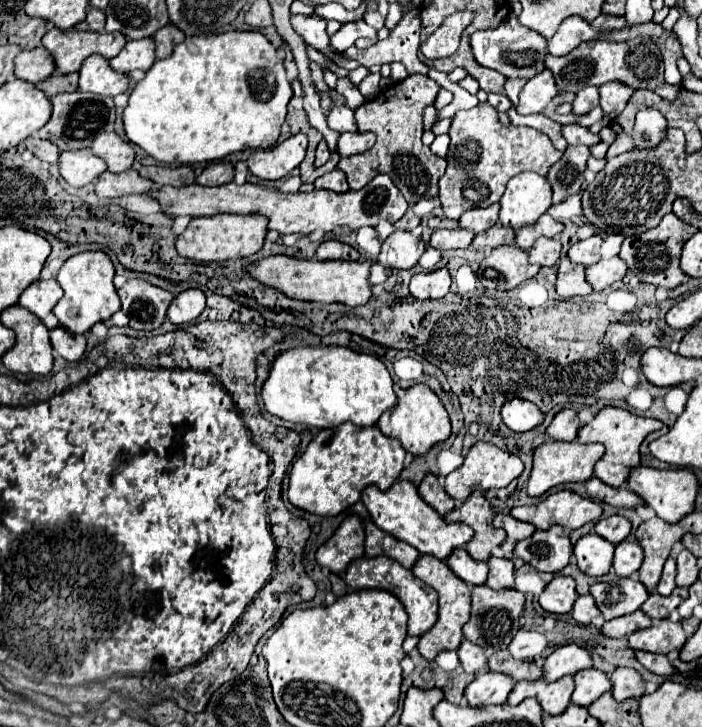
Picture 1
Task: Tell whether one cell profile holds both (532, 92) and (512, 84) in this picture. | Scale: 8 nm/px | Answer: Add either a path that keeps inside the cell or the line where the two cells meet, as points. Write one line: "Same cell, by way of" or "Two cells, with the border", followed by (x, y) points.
Two cells, with the border (516, 106), (519, 104), (519, 95), (521, 94), (523, 87), (527, 84), (527, 80)

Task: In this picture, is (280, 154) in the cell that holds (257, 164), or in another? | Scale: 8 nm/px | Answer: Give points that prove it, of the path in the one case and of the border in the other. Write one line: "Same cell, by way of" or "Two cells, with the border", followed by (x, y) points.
Same cell, by way of (271, 164)

